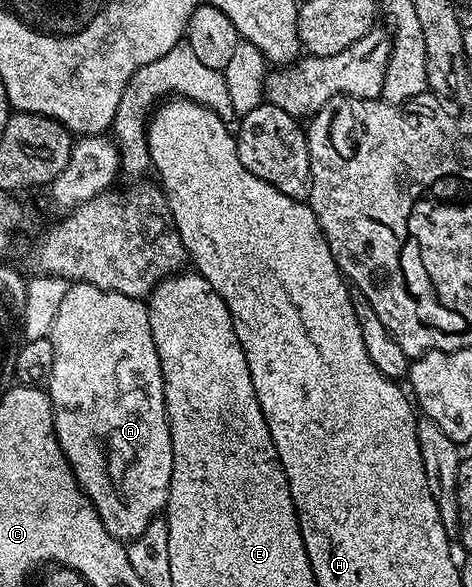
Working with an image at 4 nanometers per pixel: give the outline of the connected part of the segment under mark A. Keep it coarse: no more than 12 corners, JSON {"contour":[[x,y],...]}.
{"contour":[[84,281],[53,320],[55,438],[109,535],[166,510],[146,304]]}

